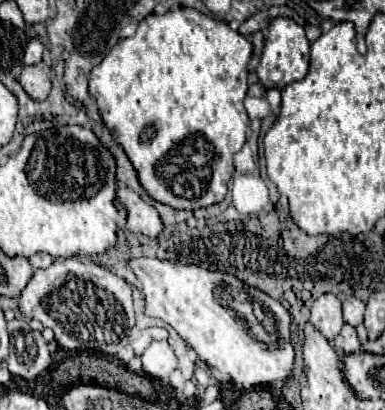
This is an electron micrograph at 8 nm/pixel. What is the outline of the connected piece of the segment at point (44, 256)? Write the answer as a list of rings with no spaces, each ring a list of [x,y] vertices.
[[[37,253],[37,255],[33,255],[33,257],[29,259],[29,263],[31,263],[33,269],[47,269],[53,261],[55,261],[55,259],[53,259],[49,253]]]

